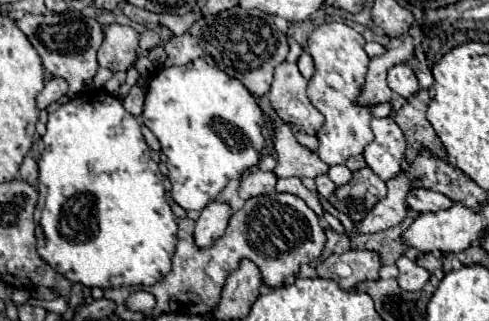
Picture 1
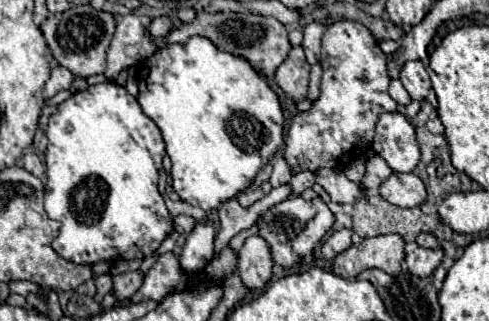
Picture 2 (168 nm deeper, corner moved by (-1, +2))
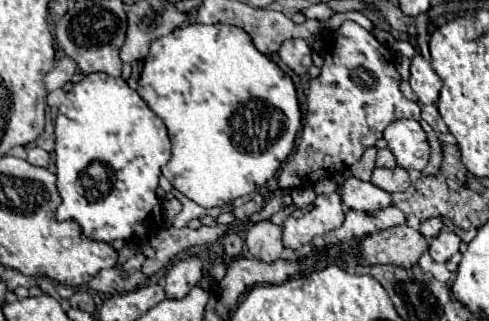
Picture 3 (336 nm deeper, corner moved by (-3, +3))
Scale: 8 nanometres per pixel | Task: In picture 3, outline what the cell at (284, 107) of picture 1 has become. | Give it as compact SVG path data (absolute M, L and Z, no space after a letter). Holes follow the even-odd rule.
M293 38L293 40L285 40L279 48L279 58L297 74L305 74L309 70L311 62L311 48L307 44L307 40L301 38Z

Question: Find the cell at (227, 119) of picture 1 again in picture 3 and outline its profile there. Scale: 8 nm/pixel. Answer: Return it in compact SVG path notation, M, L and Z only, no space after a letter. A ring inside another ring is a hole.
M191 22L187 26L175 28L171 34L163 36L163 38L155 38L151 42L151 50L147 54L147 58L143 60L143 72L139 78L139 86L137 86L139 96L147 102L147 106L163 120L163 124L169 130L169 138L173 144L171 150L171 160L163 166L161 174L173 184L173 188L177 188L181 194L185 194L187 198L191 198L193 202L205 206L205 208L213 208L213 206L221 206L221 204L231 204L235 198L247 196L259 188L263 188L273 176L277 176L281 164L287 160L287 156L291 154L293 146L295 146L295 138L297 132L301 128L301 110L299 110L299 100L297 100L297 90L295 84L291 80L289 74L285 74L267 54L259 52L251 40L251 36L237 26L229 26L229 24L199 24L199 22Z

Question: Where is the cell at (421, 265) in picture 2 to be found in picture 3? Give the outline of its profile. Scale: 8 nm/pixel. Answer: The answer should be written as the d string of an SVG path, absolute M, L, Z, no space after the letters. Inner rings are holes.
M441 230L439 236L429 238L429 254L435 262L447 262L461 248L461 238L451 230Z

